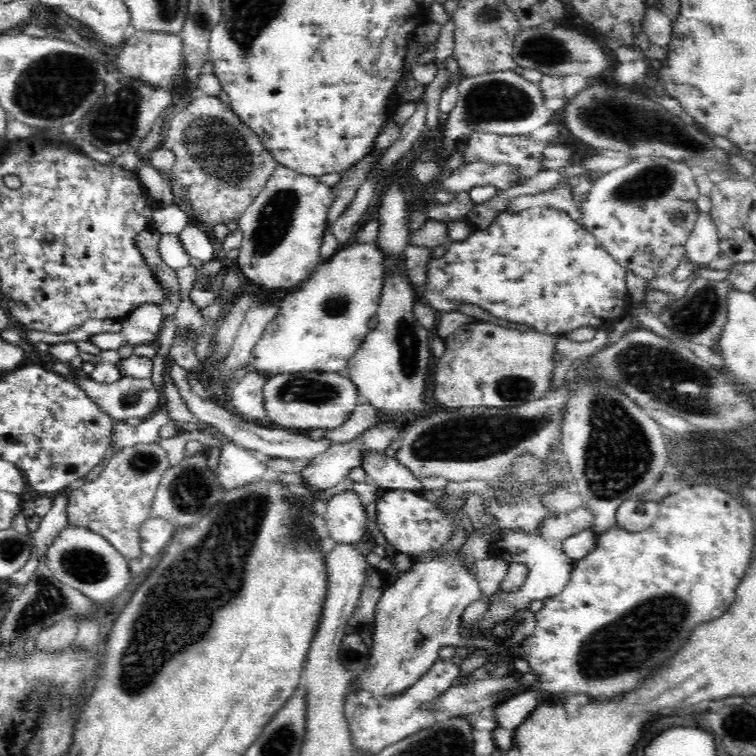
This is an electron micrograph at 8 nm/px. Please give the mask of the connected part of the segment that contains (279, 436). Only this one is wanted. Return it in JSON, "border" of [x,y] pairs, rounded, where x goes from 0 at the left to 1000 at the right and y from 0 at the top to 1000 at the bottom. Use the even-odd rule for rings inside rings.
{"border":[[[218,478],[218,484],[221,484],[221,491],[228,499],[229,507],[235,512],[238,524],[241,524],[242,530],[247,534],[251,544],[258,548],[262,557],[282,563],[283,567],[292,571],[307,586],[337,598],[344,604],[378,606],[384,610],[394,607],[413,608],[417,603],[421,603],[421,601],[429,598],[435,590],[442,587],[440,582],[434,582],[430,578],[415,582],[399,573],[381,570],[381,567],[352,566],[347,560],[331,560],[327,554],[320,553],[317,548],[310,545],[303,537],[302,542],[291,540],[291,537],[276,529],[276,526],[267,526],[257,521],[251,507],[249,507],[249,501],[246,501],[246,495],[251,492],[241,485],[241,483],[231,478],[225,479],[222,483],[222,478]]]}

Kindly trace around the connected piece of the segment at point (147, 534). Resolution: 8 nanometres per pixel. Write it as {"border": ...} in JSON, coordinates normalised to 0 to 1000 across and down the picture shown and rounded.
{"border":[[[200,683],[185,700],[187,729],[198,737],[213,734],[234,701],[235,697],[222,688]]]}

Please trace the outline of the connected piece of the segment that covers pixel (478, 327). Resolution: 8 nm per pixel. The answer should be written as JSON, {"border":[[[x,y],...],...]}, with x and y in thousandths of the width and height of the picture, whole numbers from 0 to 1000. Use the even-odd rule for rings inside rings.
{"border":[[[653,427],[611,430],[586,448],[587,468],[574,487],[574,526],[594,542],[614,538],[675,540],[717,526],[728,519],[730,489],[738,476],[735,443],[702,435],[689,439]]]}

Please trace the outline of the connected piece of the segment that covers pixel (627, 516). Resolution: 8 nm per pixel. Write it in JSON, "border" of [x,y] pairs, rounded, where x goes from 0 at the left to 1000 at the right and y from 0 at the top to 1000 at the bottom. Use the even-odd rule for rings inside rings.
{"border":[[[835,659],[815,673],[816,694],[825,702],[848,704],[868,688],[870,679],[870,664]]]}

